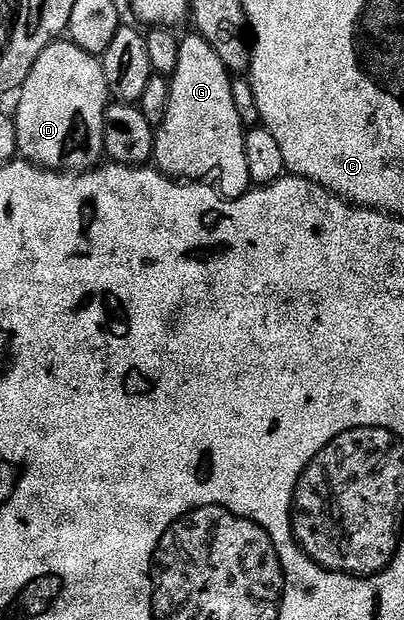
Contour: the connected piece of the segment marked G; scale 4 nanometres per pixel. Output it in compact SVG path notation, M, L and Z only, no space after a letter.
M185 36L180 43L178 67L170 78L170 107L166 111L166 119L162 119L162 123L156 129L154 165L170 178L187 179L192 183L204 183L212 179L208 177L217 177L220 180L220 196L235 199L247 193L250 188L244 146L246 126L242 119L238 119L238 107L234 107L233 78L227 67L222 63L222 59L218 59L214 47L210 47L210 43L206 43L204 37L191 36Z

